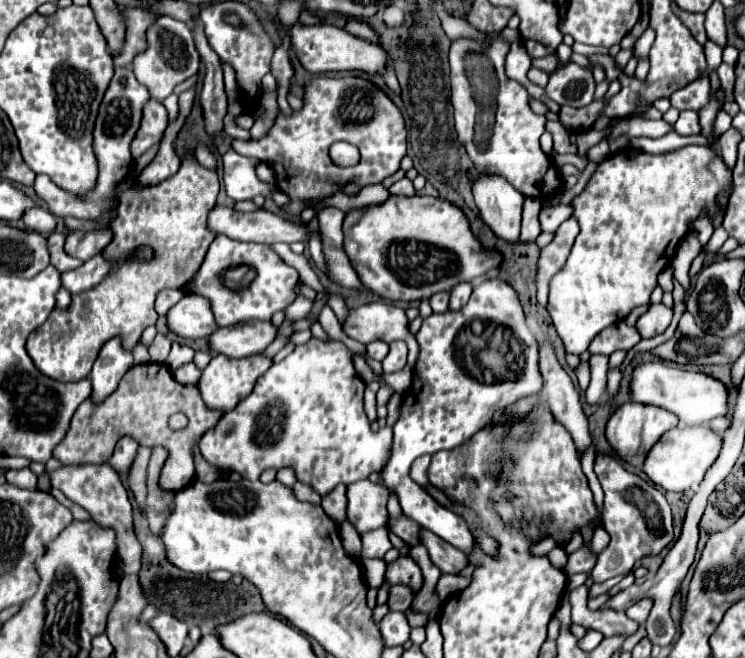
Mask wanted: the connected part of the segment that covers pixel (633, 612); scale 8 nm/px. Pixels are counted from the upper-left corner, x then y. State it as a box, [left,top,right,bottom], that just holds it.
[627,597,653,623]

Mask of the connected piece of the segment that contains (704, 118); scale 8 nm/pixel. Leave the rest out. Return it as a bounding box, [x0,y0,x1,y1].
[699,99,719,137]

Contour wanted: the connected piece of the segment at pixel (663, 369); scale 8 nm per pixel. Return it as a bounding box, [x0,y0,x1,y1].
[631,360,727,425]

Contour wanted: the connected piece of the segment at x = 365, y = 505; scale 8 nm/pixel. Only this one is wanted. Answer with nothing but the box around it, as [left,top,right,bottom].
[347,479,389,535]

